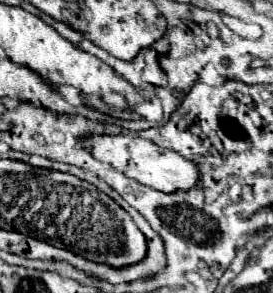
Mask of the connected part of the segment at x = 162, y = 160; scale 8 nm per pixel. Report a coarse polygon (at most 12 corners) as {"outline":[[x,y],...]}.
{"outline":[[85,135],[99,161],[157,191],[189,189],[195,165],[149,139]]}

